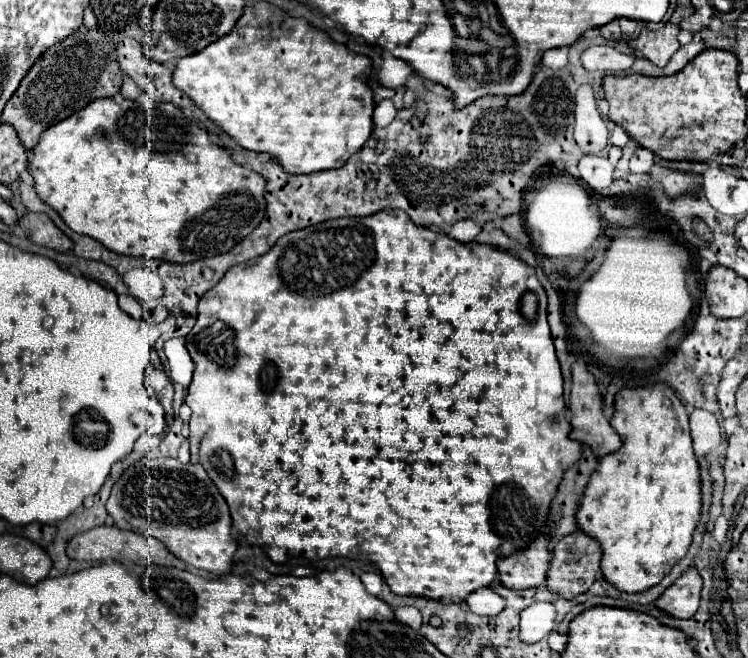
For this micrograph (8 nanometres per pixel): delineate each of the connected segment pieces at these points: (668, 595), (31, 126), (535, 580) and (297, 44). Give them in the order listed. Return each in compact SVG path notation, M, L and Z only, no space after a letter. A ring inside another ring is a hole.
M689 567L659 599L657 607L675 617L693 617L701 599L701 575L695 567Z
M85 27L69 35L69 39L49 49L25 75L19 89L7 101L1 121L11 123L27 151L31 151L43 131L71 117L87 103L101 97L115 97L121 89L121 71L113 41L103 31L87 31Z
M539 535L537 541L523 553L513 553L513 557L503 557L497 565L501 585L513 591L541 587L547 579L547 569L551 561L547 543L549 537Z
M255 1L253 5L245 5L243 15L239 17L239 21L235 23L235 27L231 29L231 33L227 33L225 37L221 37L219 41L215 41L213 45L205 47L201 53L193 53L189 57L183 57L175 71L173 71L173 83L185 91L205 113L211 121L215 121L223 131L227 131L233 139L239 141L241 147L245 149L253 149L259 153L271 153L289 173L313 173L313 171L325 171L325 169L337 169L341 165L345 165L345 161L357 153L367 139L373 133L373 109L375 109L375 101L373 101L373 91L369 87L369 73L371 73L371 59L357 53L351 53L343 43L335 43L331 41L331 37L313 27L307 19L301 17L293 17L287 11L275 7L269 1Z

